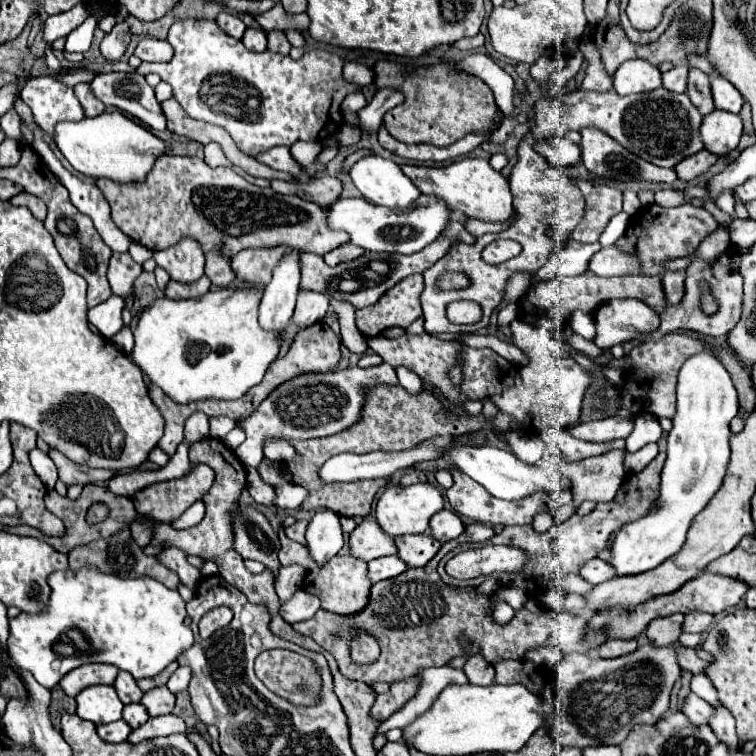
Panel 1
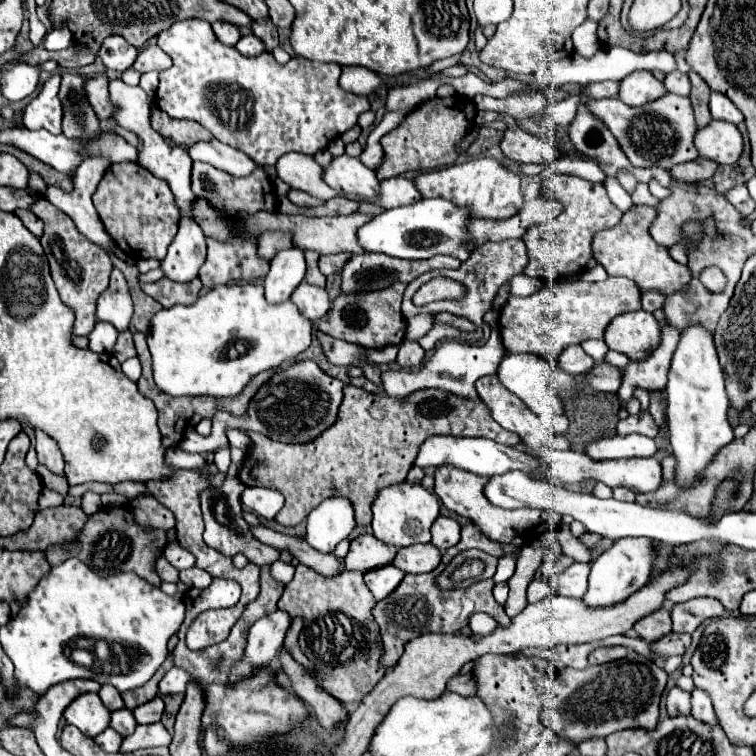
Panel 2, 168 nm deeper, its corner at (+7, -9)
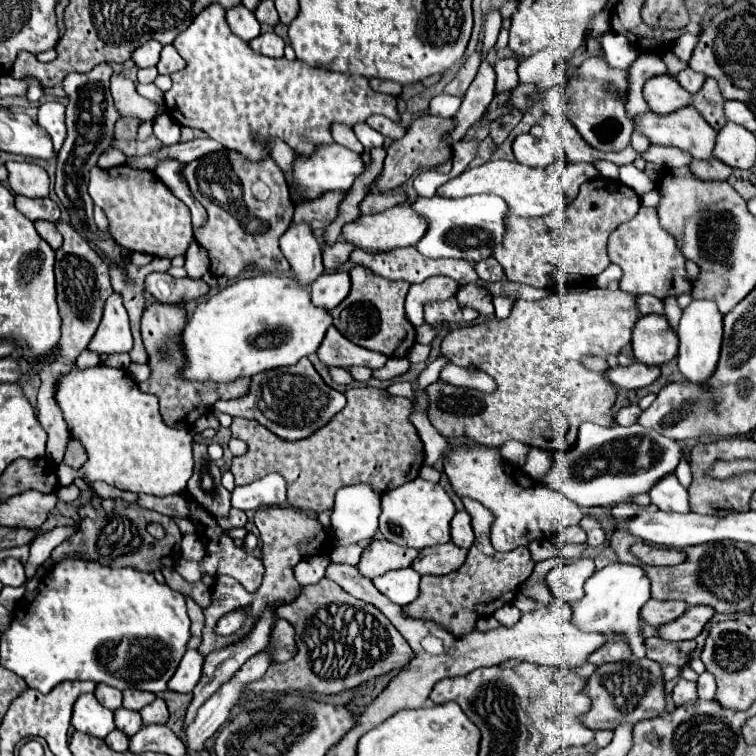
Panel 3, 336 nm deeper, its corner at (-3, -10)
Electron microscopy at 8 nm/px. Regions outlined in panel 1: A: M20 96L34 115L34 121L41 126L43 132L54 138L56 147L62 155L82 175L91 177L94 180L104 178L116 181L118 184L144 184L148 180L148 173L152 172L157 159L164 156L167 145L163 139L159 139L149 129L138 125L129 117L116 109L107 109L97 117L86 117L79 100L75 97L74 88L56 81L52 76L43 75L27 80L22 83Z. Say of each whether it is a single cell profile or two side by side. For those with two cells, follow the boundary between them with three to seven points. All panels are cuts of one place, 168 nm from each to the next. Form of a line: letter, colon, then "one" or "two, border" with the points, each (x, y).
A: two, border (85, 117), (73, 121), (60, 121), (55, 126), (53, 136)

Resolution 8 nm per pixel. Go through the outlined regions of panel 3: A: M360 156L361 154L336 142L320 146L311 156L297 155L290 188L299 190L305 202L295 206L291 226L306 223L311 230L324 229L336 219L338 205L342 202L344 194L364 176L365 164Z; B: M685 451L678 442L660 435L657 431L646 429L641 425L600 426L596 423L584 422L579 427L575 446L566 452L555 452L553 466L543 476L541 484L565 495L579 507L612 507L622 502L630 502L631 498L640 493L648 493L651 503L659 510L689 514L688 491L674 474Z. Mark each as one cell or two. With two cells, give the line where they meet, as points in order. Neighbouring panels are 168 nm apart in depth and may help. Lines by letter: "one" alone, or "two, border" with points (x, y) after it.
A: two, border (344, 193), (340, 190), (325, 191), (316, 198), (305, 200)
B: two, border (673, 474), (669, 473), (660, 478), (647, 492)

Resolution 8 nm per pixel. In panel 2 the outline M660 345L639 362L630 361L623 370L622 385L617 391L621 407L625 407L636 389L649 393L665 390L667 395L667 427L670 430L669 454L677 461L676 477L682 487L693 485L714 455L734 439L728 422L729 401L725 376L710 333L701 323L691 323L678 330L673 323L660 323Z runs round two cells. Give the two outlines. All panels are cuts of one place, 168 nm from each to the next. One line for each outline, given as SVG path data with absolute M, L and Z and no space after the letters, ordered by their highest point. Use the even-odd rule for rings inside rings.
M660 323L660 345L650 356L639 362L630 361L623 370L622 385L617 391L621 407L625 407L636 389L649 393L664 390L673 354L679 342L681 330L673 323Z
M691 323L681 330L664 390L668 399L669 454L677 461L678 484L688 487L697 481L697 477L714 459L714 455L735 440L734 429L728 422L729 401L725 389L725 376L719 364L713 333L701 323Z

